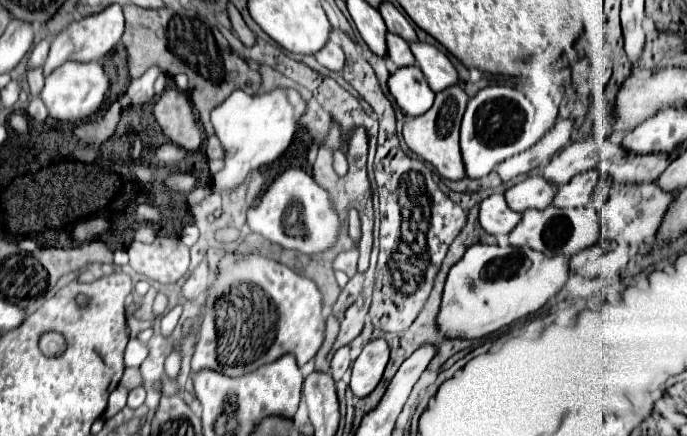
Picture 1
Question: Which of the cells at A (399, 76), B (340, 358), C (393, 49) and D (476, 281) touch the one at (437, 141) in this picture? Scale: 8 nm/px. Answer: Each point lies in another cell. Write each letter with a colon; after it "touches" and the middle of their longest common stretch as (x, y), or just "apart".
A: touches (427, 109)
B: apart
C: apart
D: apart

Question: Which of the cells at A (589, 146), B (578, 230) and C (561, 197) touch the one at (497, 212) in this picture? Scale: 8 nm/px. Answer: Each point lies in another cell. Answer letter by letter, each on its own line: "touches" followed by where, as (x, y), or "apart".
A: apart
B: touches (515, 223)
C: apart

